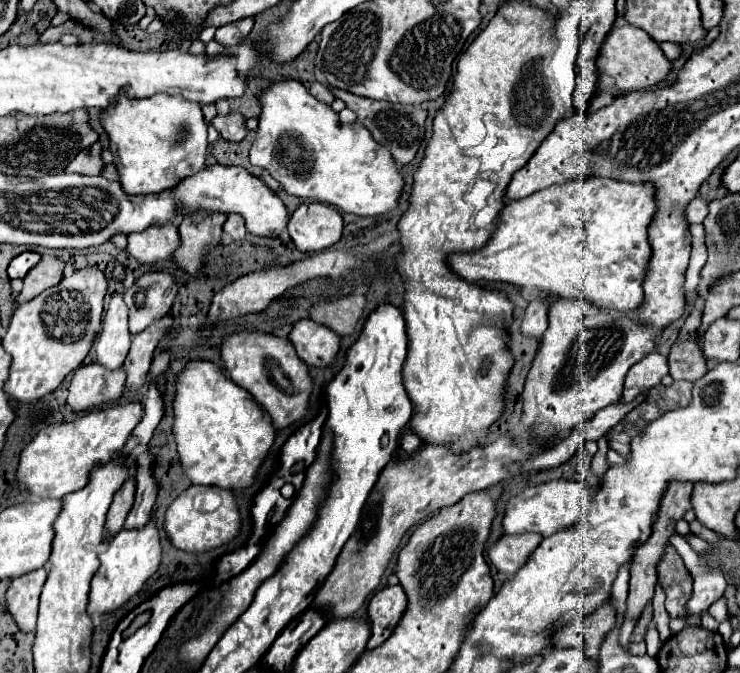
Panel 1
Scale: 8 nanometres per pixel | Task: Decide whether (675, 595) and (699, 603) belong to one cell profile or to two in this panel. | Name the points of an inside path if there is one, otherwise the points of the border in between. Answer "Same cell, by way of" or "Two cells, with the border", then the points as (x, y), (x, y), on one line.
Two cells, with the border (671, 545), (675, 547), (677, 553), (683, 558), (685, 567), (690, 571), (694, 581), (693, 596), (688, 602), (688, 612), (691, 613)

